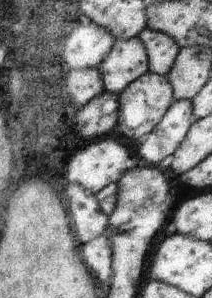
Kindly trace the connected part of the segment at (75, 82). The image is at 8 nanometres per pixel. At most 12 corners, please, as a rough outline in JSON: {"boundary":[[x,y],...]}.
{"boundary":[[98,67],[71,69],[67,90],[81,107],[104,91]]}

